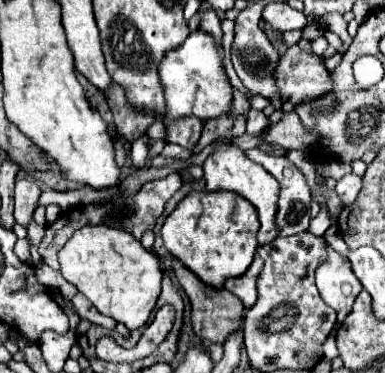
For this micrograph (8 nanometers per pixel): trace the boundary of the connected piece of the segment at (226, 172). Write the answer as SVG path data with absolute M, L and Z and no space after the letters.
M218 137L212 145L216 147L216 151L210 153L208 159L204 161L206 191L228 189L228 191L234 191L234 193L240 193L242 197L246 197L256 207L260 223L262 223L262 239L258 239L258 243L260 245L272 243L278 237L278 229L274 225L276 201L278 201L278 191L280 191L278 181L264 167L260 167L258 163L246 159L246 153L240 147L234 147L234 139L222 139L222 137Z

